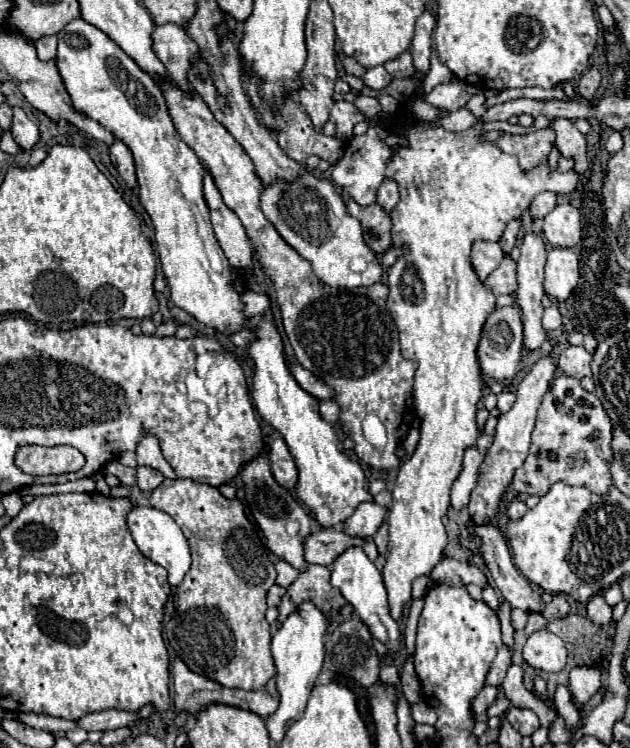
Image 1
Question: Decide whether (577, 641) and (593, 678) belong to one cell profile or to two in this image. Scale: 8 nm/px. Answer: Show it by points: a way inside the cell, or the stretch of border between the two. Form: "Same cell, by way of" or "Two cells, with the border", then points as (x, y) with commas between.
Two cells, with the border (567, 687), (569, 672), (571, 668), (574, 668), (575, 666), (584, 665), (592, 666), (593, 664), (595, 664), (595, 662), (607, 660)

